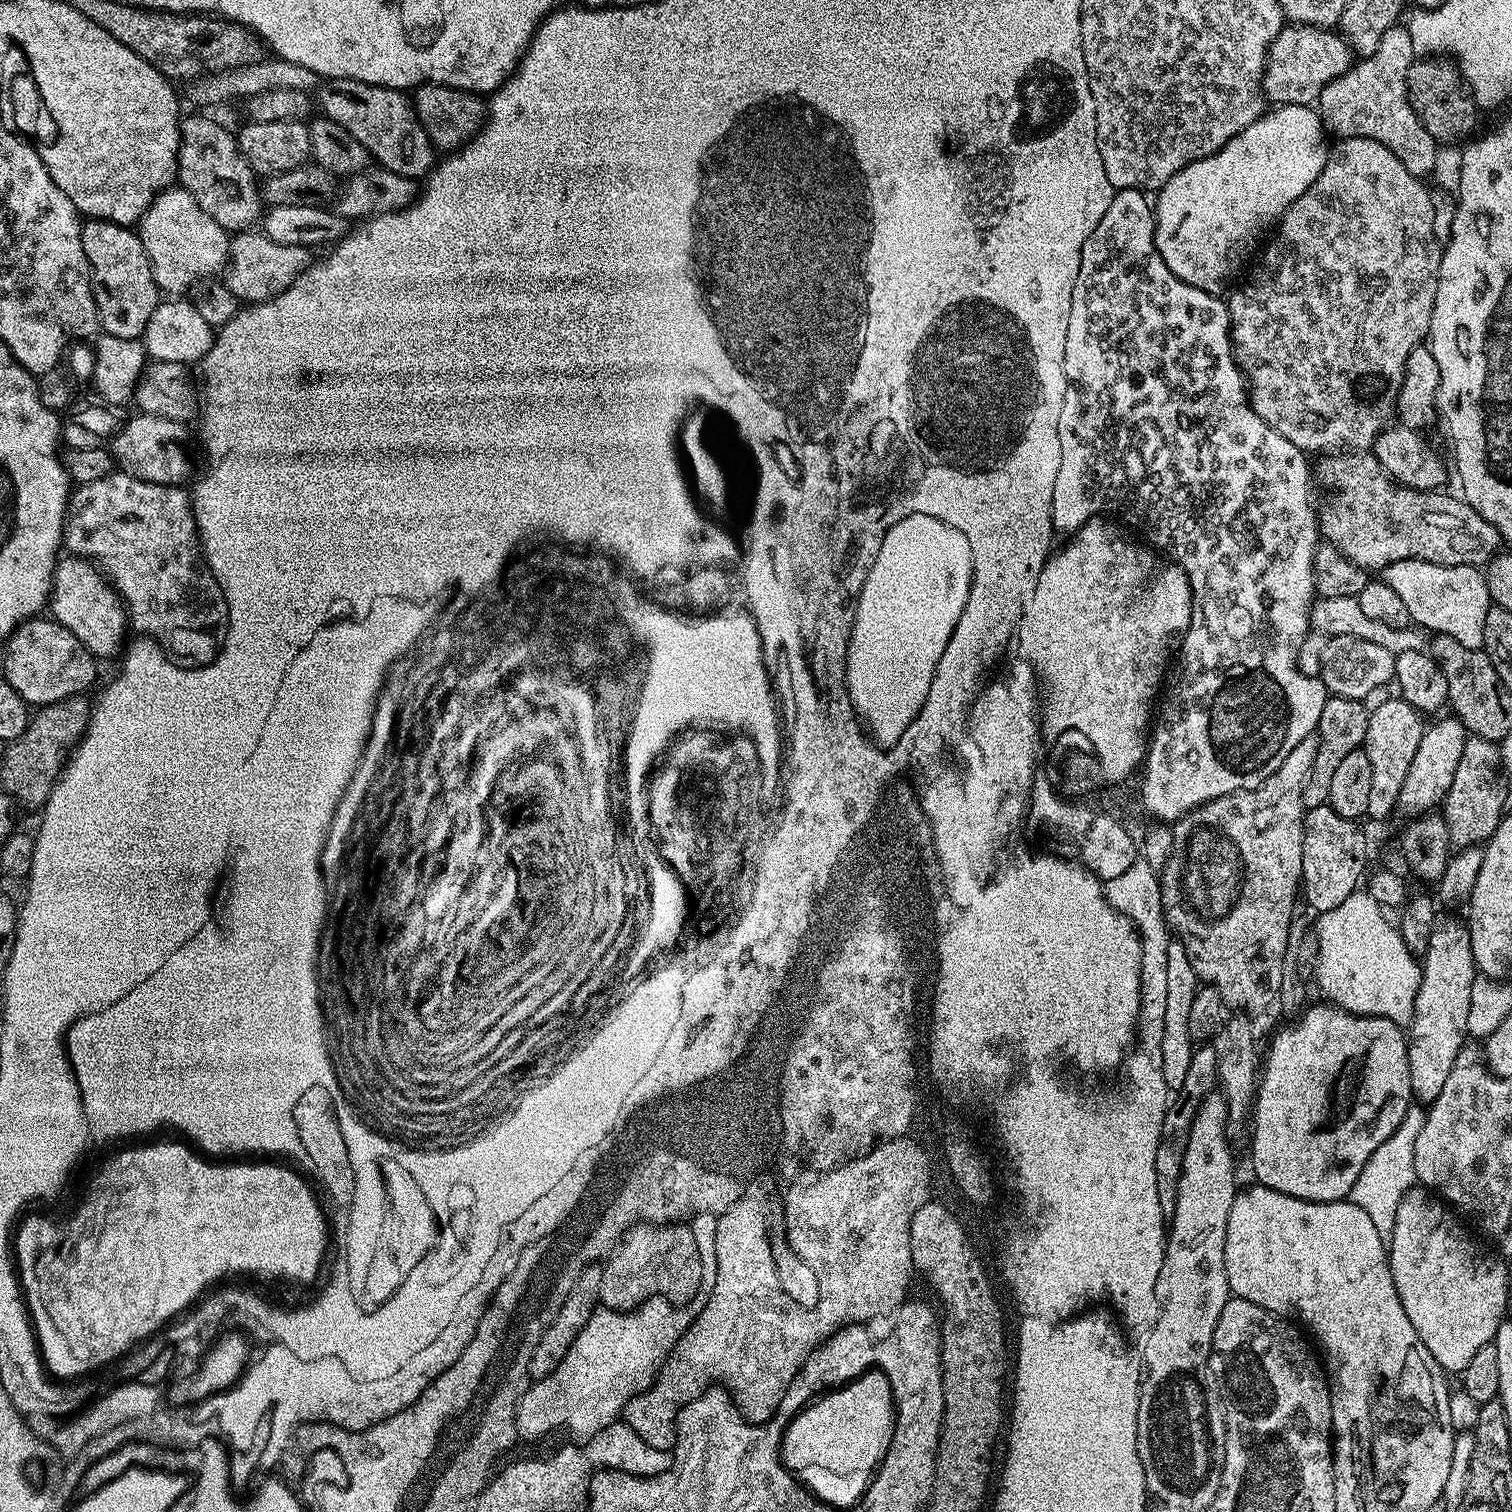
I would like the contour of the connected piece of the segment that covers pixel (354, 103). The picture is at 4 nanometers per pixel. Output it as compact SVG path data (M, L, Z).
M328 80L318 88L318 108L323 119L338 122L362 146L379 167L399 176L427 177L438 160L438 152L420 124L412 101L399 88L383 88L357 80Z

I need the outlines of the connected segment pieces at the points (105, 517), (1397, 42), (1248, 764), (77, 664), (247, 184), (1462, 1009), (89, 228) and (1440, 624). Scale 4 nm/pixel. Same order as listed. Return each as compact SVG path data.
M114 470L109 476L98 478L89 484L81 484L71 493L68 502L68 519L64 522L63 547L73 556L87 558L100 569L101 573L110 581L113 588L120 593L130 620L133 625L141 628L141 633L147 634L159 644L160 648L173 662L183 668L204 668L211 664L220 653L224 637L228 634L228 603L222 594L222 586L212 577L211 568L206 566L202 555L200 533L196 527L196 516L192 513L192 501L189 493L183 487L170 484L155 484L149 480L139 480L126 473Z
M1407 27L1386 30L1374 54L1357 59L1346 74L1325 86L1318 101L1318 111L1325 129L1331 135L1333 132L1333 137L1374 138L1374 142L1382 142L1382 146L1386 146L1386 150L1390 150L1390 154L1394 154L1410 174L1424 178L1427 172L1436 168L1438 145L1422 126L1408 101L1406 74L1415 56Z
M1138 188L1113 191L1110 207L1106 214L1102 214L1102 222L1094 226L1094 234L1090 234L1082 246L1078 278L1070 298L1070 326L1066 326L1064 365L1068 389L1066 402L1062 402L1062 418L1058 418L1062 462L1058 465L1058 479L1054 481L1052 526L1057 533L1071 534L1088 520L1105 514L1119 518L1129 529L1137 528L1149 545L1179 564L1188 576L1192 587L1192 617L1178 649L1180 669L1159 701L1158 719L1142 765L1142 800L1148 800L1148 808L1152 808L1154 814L1180 816L1180 812L1191 812L1208 800L1262 786L1262 782L1266 782L1266 778L1282 766L1282 758L1286 758L1286 754L1290 754L1302 738L1315 733L1318 718L1322 718L1322 706L1328 701L1330 693L1322 679L1302 674L1296 665L1302 642L1310 635L1308 615L1316 596L1312 563L1318 543L1318 512L1315 507L1312 509L1314 472L1310 464L1308 468L1309 457L1294 446L1294 442L1286 442L1278 430L1258 418L1248 399L1244 374L1236 365L1232 351L1232 323L1227 303L1220 296L1212 296L1206 290L1198 290L1198 286L1182 282L1182 278L1175 276L1170 266L1162 262L1162 254L1158 254L1156 249L1156 214L1149 197L1148 200L1146 197Z
M44 618L25 620L23 624L13 630L11 636L8 637L7 644L3 645L3 679L8 680L10 686L14 686L14 690L18 690L18 694L30 706L56 704L60 700L70 699L71 696L87 693L87 688L96 680L97 661L92 652L86 650L86 646L82 646L82 642L78 642L78 638L74 638L74 634L70 634L70 630L66 630L66 626L62 626L51 618L40 619Z
M198 114L185 115L180 123L180 149L176 163L179 187L184 188L229 234L242 232L262 216L262 188L257 173L236 145L236 136L218 122Z
M1444 913L1437 915L1429 945L1422 957L1414 1014L1406 1032L1413 1097L1423 1105L1431 1105L1441 1094L1454 1058L1467 1043L1471 990L1477 978L1478 969L1473 960L1467 923L1461 917L1458 919Z
M85 219L80 226L82 250L86 250L86 262L92 275L92 297L100 316L100 327L107 335L135 340L143 337L151 314L162 301L162 293L150 266L150 258L142 246L139 235L127 224L115 224L109 220Z
M1403 560L1394 562L1392 576L1382 576L1382 579L1392 580L1390 587L1400 595L1406 610L1410 610L1413 625L1432 634L1454 638L1467 648L1483 649L1486 614L1494 605L1488 593L1485 573L1479 567Z

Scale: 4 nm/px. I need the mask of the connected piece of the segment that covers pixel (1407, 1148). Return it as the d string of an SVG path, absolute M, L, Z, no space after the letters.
M1410 1107L1404 1120L1396 1128L1396 1133L1386 1138L1386 1142L1382 1142L1382 1146L1378 1146L1374 1154L1370 1154L1352 1187L1352 1204L1358 1206L1358 1210L1365 1214L1370 1214L1370 1222L1374 1222L1378 1229L1378 1238L1386 1242L1391 1241L1394 1234L1394 1214L1398 1214L1398 1202L1417 1183L1414 1170L1414 1142L1418 1142L1418 1134L1422 1131L1425 1115L1423 1107Z

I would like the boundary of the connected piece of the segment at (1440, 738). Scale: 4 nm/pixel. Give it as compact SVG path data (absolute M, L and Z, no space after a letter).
M1452 714L1425 727L1422 742L1418 742L1418 750L1410 761L1410 771L1402 781L1402 790L1398 794L1397 805L1400 812L1405 812L1405 817L1419 816L1435 809L1443 801L1454 782L1458 762L1462 762L1462 746L1466 746L1469 735L1464 724Z

